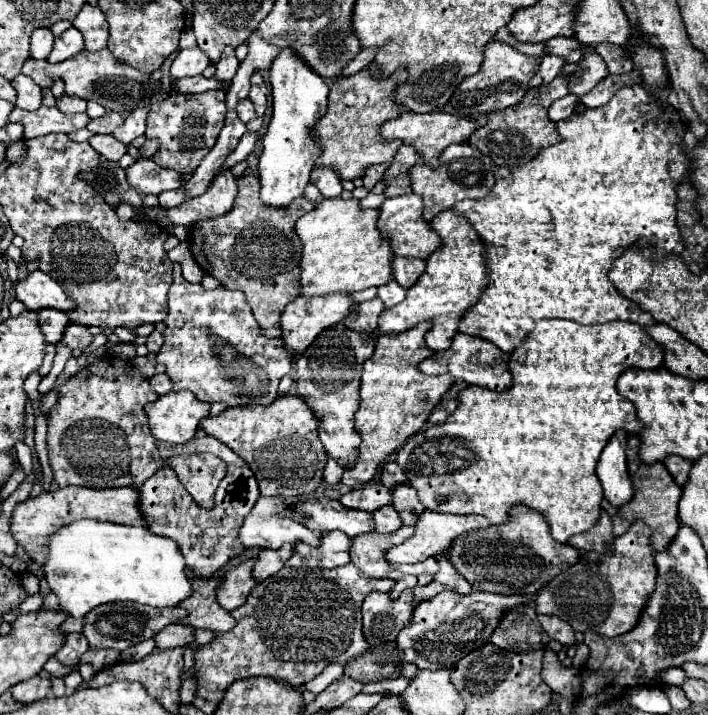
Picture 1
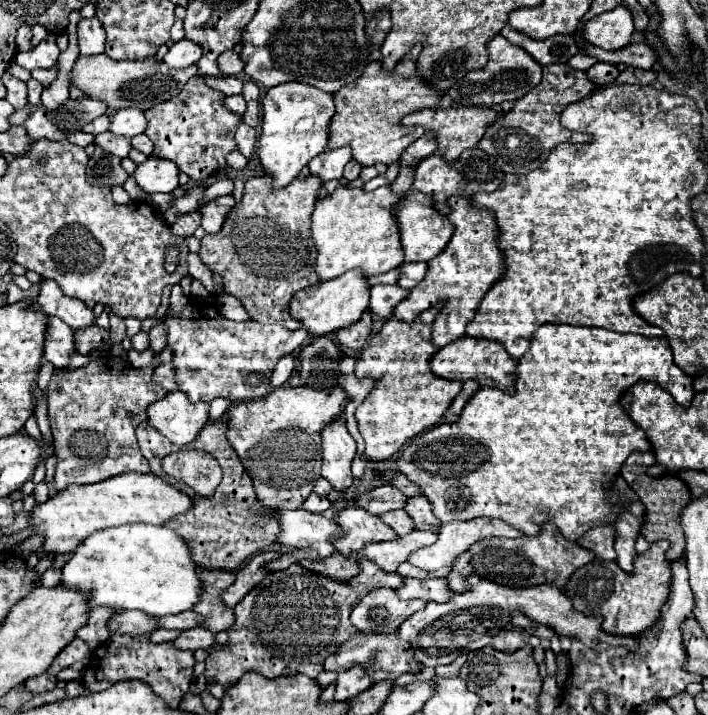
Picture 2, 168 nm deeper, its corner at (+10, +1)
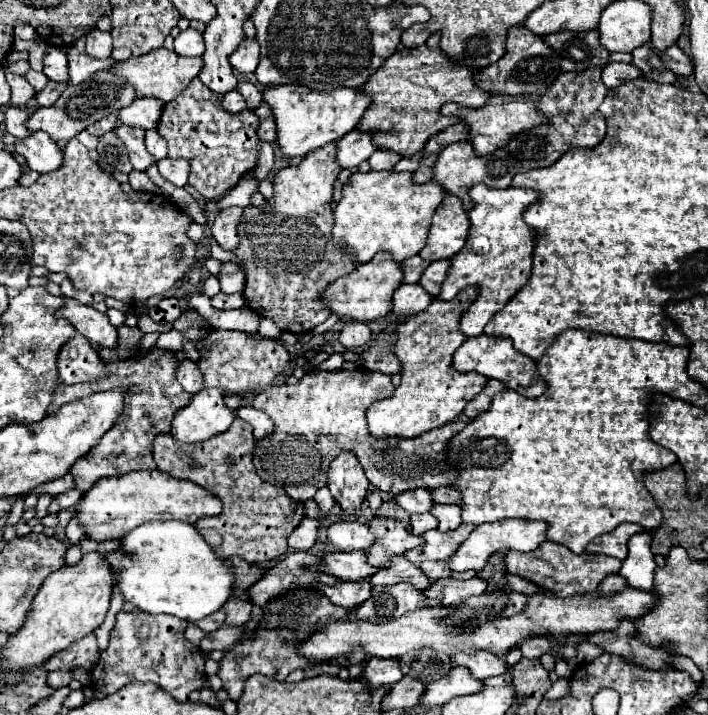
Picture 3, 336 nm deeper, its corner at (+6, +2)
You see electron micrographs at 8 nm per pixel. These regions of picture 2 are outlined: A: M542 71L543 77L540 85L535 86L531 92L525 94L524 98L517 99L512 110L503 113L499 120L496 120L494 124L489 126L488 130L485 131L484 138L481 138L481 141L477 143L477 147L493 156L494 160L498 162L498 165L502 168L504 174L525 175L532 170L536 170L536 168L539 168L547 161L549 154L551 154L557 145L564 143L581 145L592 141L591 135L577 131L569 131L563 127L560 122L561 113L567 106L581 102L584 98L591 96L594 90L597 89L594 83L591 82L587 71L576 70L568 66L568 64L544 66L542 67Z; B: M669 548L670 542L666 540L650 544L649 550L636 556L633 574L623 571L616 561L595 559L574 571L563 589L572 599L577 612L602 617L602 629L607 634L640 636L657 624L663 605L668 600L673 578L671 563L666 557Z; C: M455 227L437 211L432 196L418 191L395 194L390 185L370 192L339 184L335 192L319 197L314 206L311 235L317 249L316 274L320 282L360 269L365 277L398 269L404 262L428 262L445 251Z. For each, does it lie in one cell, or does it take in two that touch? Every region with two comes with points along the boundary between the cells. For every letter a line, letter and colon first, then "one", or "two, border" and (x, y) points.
A: one
B: one
C: two, border (408, 192), (394, 208), (404, 261)

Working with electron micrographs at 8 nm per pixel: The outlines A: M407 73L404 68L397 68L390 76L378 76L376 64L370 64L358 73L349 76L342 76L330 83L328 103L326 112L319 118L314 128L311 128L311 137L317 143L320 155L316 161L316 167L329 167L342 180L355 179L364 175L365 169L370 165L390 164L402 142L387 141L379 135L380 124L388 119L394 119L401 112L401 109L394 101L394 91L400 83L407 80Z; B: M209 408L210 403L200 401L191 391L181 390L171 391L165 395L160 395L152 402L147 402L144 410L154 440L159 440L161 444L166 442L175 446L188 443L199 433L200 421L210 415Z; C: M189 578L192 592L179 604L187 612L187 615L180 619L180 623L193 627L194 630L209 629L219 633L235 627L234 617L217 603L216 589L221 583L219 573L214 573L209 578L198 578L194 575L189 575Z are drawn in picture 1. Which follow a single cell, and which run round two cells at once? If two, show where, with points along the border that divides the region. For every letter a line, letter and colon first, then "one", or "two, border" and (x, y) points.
A: one
B: one
C: one

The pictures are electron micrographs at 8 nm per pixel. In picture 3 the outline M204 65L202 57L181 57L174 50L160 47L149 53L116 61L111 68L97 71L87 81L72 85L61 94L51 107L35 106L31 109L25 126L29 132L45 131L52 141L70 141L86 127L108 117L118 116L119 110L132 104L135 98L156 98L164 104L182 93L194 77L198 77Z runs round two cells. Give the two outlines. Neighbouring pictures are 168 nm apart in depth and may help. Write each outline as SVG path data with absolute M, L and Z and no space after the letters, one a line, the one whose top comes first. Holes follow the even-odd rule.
M160 47L126 61L116 61L108 70L126 81L126 85L133 86L136 98L151 97L167 104L182 93L194 77L199 76L203 65L202 57L181 57L174 50Z
M108 69L97 71L91 79L83 81L79 85L68 83L68 89L61 94L53 106L33 107L26 119L25 126L29 132L45 131L52 141L69 142L96 121L100 121L108 115L118 116L119 110L128 107L135 98L133 86L126 85L126 81L121 80L121 77L113 75Z

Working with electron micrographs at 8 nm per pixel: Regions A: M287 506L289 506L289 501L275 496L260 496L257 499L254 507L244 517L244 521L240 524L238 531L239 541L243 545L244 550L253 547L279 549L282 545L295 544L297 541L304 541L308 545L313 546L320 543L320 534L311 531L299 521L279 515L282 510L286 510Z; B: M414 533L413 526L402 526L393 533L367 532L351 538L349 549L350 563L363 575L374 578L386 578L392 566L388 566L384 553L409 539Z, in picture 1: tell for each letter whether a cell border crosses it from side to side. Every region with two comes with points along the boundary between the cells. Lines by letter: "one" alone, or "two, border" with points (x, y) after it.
A: one
B: one

